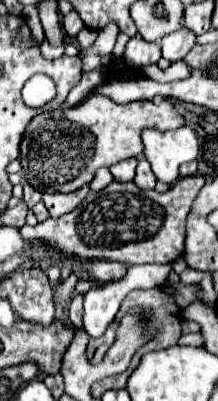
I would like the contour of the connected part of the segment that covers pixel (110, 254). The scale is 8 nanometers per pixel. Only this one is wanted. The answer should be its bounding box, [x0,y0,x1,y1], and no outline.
[20,175,202,265]

